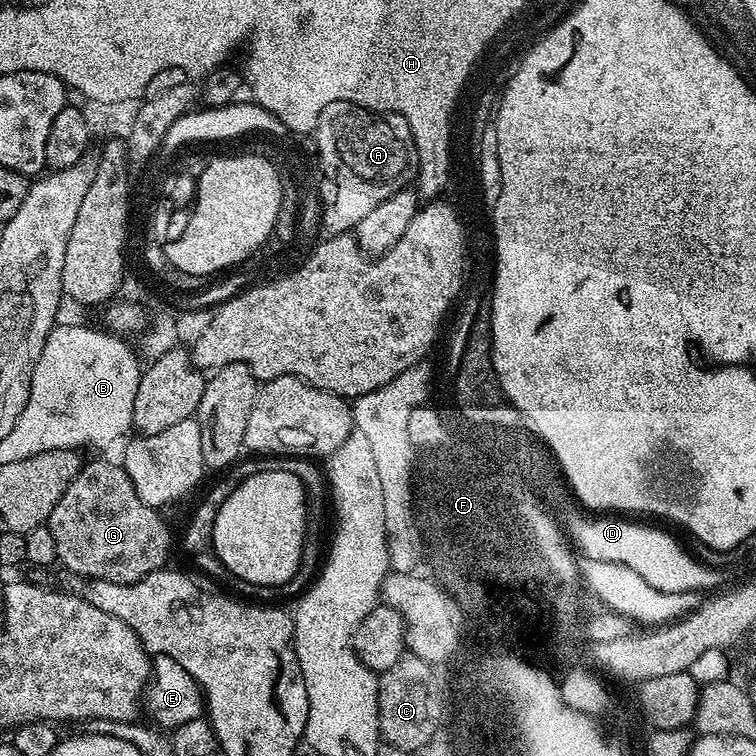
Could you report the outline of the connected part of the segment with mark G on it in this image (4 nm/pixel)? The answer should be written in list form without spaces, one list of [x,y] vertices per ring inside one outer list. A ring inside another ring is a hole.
[[[92,460],[81,467],[66,494],[58,498],[58,506],[54,506],[46,526],[50,534],[54,534],[54,546],[58,546],[57,561],[77,572],[80,578],[133,584],[167,565],[164,563],[172,552],[172,532],[160,516],[163,515],[157,509],[146,506],[146,502],[138,498],[138,490],[134,490],[126,470],[119,463]]]

